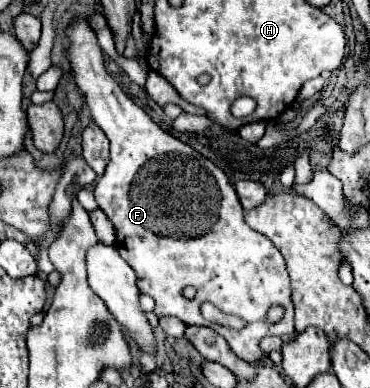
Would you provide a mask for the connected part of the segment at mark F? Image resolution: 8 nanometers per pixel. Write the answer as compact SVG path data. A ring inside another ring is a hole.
M75 17L69 21L69 25L65 27L65 37L69 39L67 59L75 83L81 95L85 97L93 121L103 129L103 133L111 141L111 161L103 177L99 177L95 183L95 199L115 225L115 247L135 271L137 287L141 289L141 293L153 297L153 313L157 317L177 317L185 325L211 327L227 339L233 353L237 353L237 357L241 357L243 361L263 361L267 357L267 353L263 353L259 347L259 341L263 337L289 337L295 333L293 303L289 297L289 277L279 249L265 235L253 231L243 221L243 207L239 203L235 187L229 183L229 177L215 163L191 149L187 143L175 139L171 133L157 127L151 117L121 91L117 81L105 71L103 51L97 43L97 35L83 17ZM187 285L193 285L197 289L197 295L191 301L181 295L183 287ZM205 301L209 301L227 315L237 315L245 319L247 325L243 329L233 329L203 319L201 305ZM273 305L281 305L285 309L279 323L267 323L267 311Z

